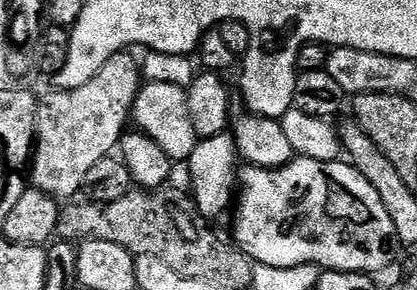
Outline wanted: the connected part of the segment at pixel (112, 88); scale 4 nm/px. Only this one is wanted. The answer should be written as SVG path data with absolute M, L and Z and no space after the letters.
M132 54L112 55L107 65L103 65L103 69L99 69L99 73L95 73L87 85L79 85L79 89L70 91L50 90L50 95L38 102L35 150L31 155L31 183L36 190L58 201L72 200L76 196L73 194L81 191L81 182L83 177L87 177L87 172L96 163L114 154L133 114L135 97L143 86L142 64L129 55Z

